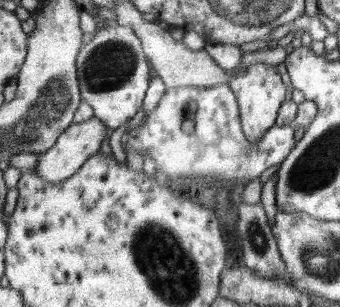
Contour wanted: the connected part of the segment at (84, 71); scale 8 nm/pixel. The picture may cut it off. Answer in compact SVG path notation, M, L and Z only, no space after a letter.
M131 26L98 29L89 37L78 56L78 80L83 100L93 108L107 128L117 130L131 120L143 106L149 86L149 64L141 52L141 38Z

